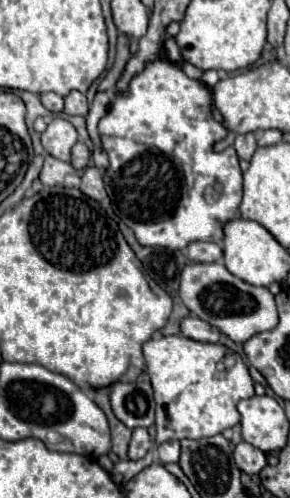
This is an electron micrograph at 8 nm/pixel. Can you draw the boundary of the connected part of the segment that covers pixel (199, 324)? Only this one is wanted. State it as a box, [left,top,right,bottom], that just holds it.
[180,316,220,342]

